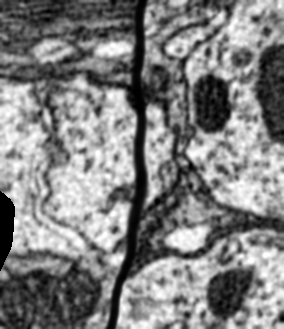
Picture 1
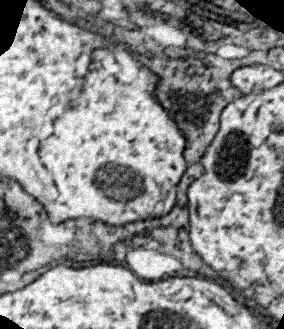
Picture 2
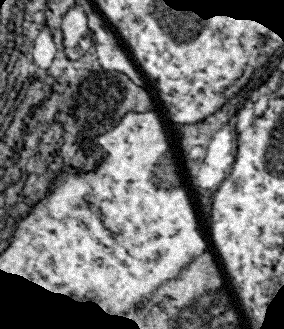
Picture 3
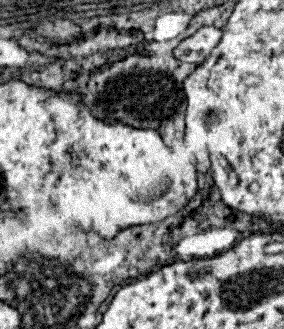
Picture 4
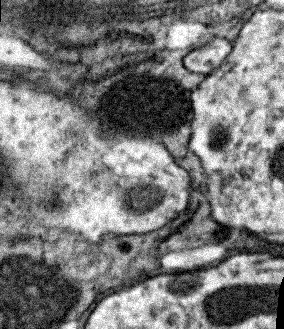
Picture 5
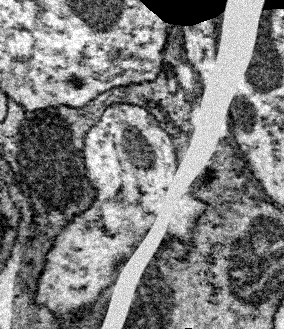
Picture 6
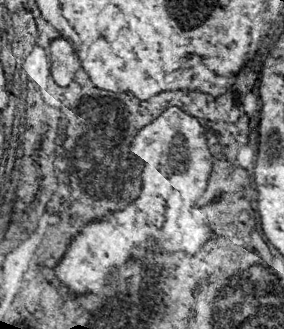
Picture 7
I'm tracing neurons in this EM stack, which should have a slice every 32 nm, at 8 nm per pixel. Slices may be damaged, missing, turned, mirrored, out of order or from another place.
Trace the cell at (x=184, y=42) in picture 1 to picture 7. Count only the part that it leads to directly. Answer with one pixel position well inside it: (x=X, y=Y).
(x=65, y=63)

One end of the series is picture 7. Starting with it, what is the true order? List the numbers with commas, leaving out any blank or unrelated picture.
7, 6, 5, 4, 3, 2, 1

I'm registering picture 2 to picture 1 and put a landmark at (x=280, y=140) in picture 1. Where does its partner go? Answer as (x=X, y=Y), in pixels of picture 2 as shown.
(x=278, y=221)

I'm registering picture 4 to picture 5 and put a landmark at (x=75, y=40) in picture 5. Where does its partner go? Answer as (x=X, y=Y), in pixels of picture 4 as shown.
(x=64, y=39)

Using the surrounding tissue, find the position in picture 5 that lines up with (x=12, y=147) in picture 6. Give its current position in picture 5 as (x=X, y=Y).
(x=158, y=71)

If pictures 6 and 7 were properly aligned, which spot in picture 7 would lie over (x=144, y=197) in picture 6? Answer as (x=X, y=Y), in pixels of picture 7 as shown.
(x=177, y=217)

